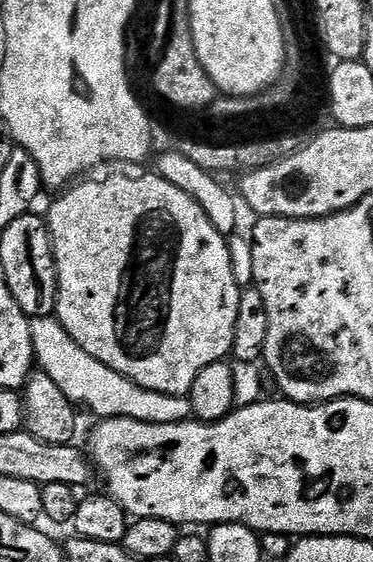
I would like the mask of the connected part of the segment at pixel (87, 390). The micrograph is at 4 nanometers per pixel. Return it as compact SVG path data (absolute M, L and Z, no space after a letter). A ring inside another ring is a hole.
M54 316L32 317L31 334L38 368L47 373L49 379L53 379L57 387L61 387L61 391L65 391L72 405L76 407L84 405L85 408L92 409L97 415L96 418L128 417L134 421L168 425L186 421L192 416L189 396L165 395L133 383L125 375L113 371L113 367L93 359L89 351L77 347L77 343Z

